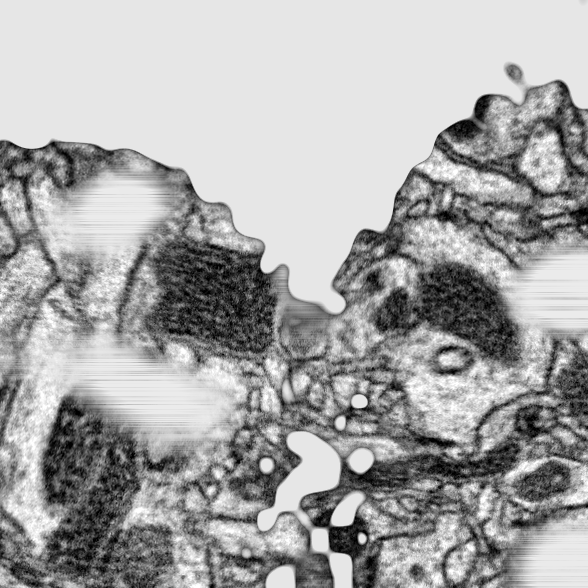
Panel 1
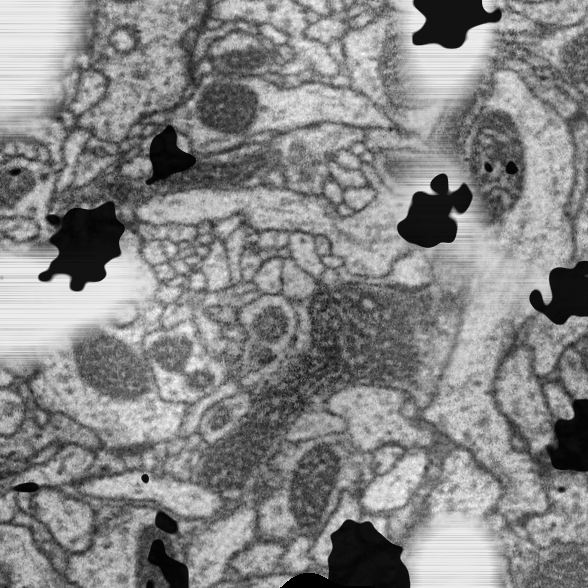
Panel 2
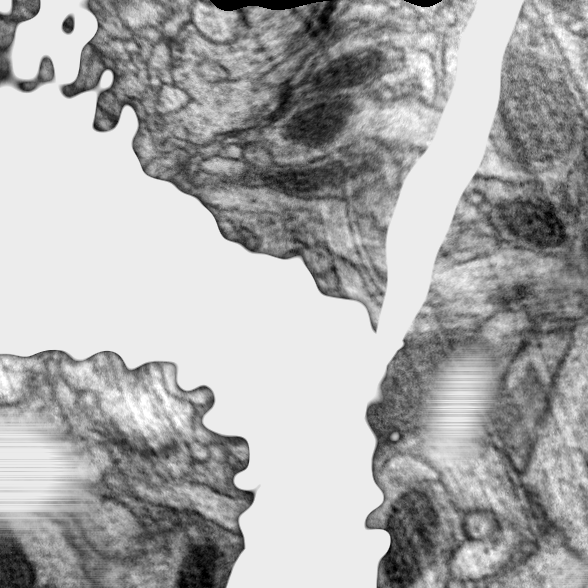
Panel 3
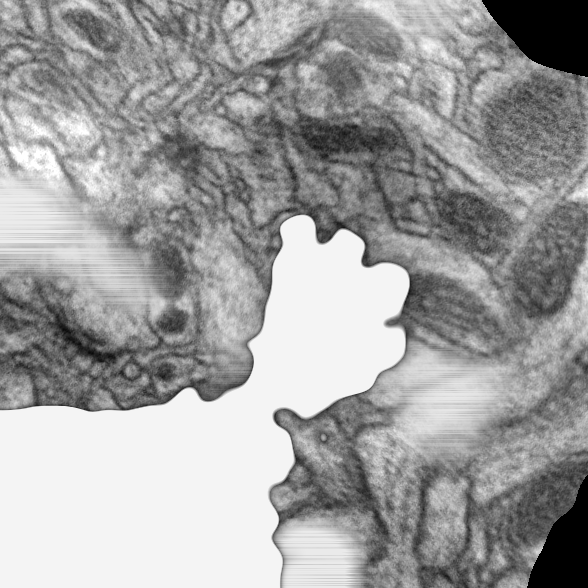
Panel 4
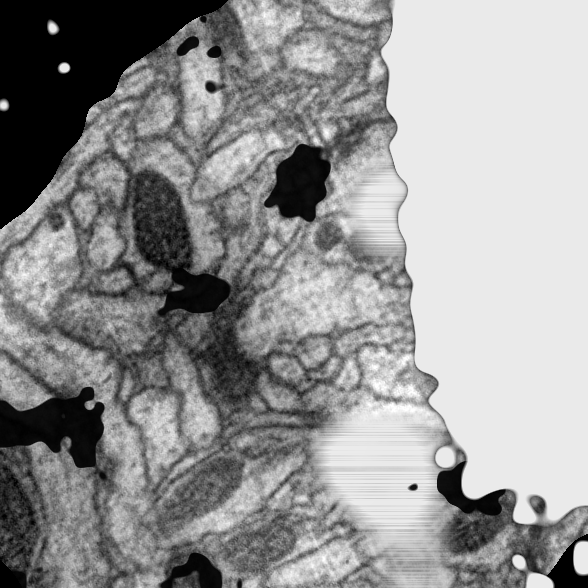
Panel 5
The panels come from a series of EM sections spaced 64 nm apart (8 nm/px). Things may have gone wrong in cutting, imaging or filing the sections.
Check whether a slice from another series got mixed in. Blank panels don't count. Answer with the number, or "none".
none

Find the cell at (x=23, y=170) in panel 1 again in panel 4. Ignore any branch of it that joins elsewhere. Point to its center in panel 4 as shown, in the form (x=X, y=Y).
(x=471, y=583)

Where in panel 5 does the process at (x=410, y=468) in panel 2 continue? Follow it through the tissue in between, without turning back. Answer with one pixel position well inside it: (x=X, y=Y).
(x=105, y=246)

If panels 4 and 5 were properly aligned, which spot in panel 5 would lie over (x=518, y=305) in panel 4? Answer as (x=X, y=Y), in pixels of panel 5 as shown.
(x=184, y=543)

